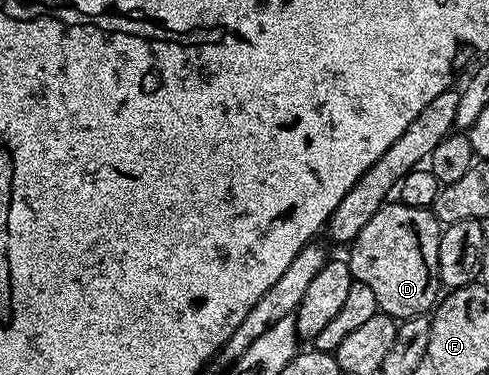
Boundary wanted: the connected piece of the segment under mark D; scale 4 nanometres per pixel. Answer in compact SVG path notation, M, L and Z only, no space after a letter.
M388 201L383 204L361 233L349 244L351 255L346 256L348 265L351 266L351 277L356 283L369 285L377 297L377 305L380 312L390 315L396 321L402 321L409 317L427 315L434 308L441 295L439 281L439 266L437 265L437 249L439 248L439 236L441 224L434 210L425 207L405 205L398 201Z

